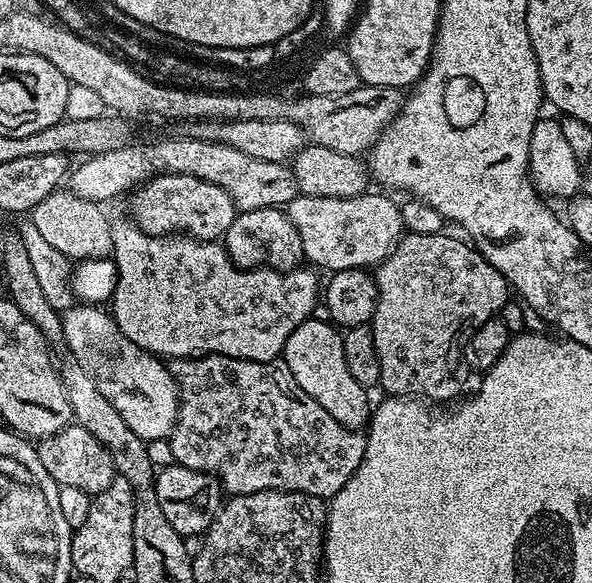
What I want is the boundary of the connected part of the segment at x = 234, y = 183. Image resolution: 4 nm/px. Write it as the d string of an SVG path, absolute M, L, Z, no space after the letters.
M186 137L163 139L157 143L136 143L84 158L80 162L83 164L76 171L74 168L70 172L69 190L85 201L103 205L106 204L106 199L121 194L131 186L134 188L142 185L157 175L188 175L201 177L203 181L209 181L213 185L221 185L221 189L229 193L239 211L266 207L283 209L300 194L295 175L287 163L257 161L257 157L249 157L249 153L229 149L229 145Z

